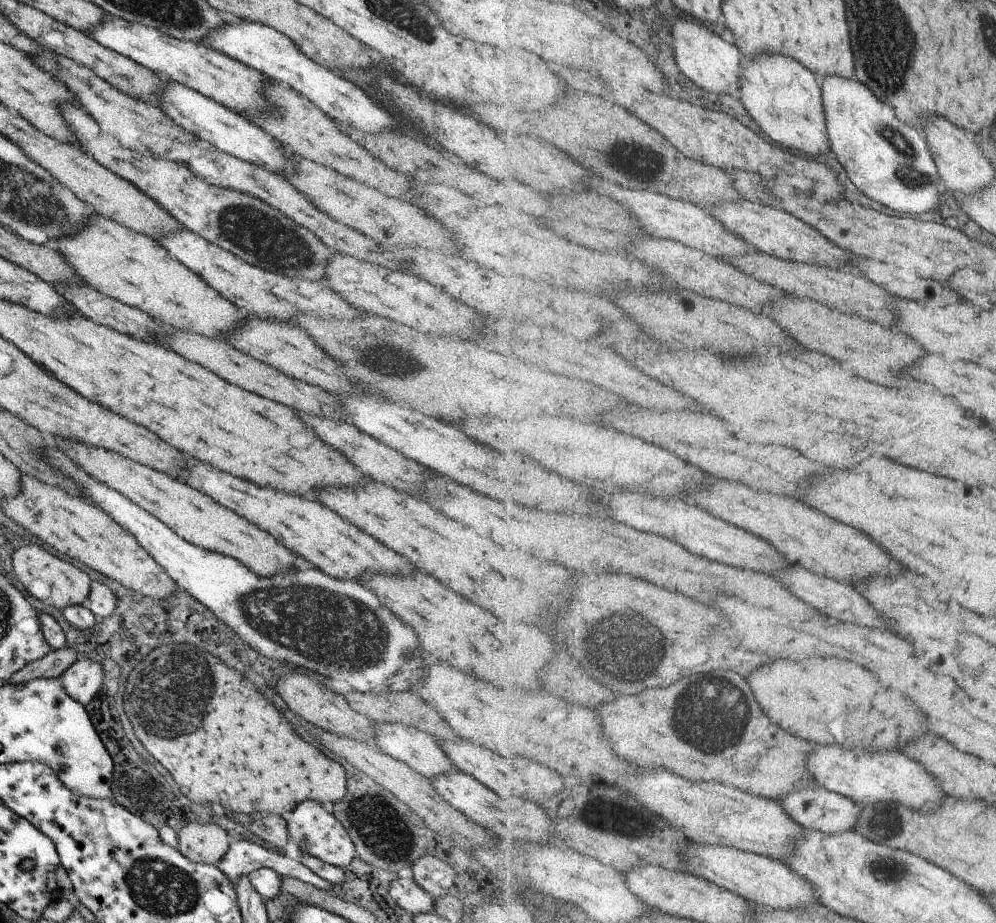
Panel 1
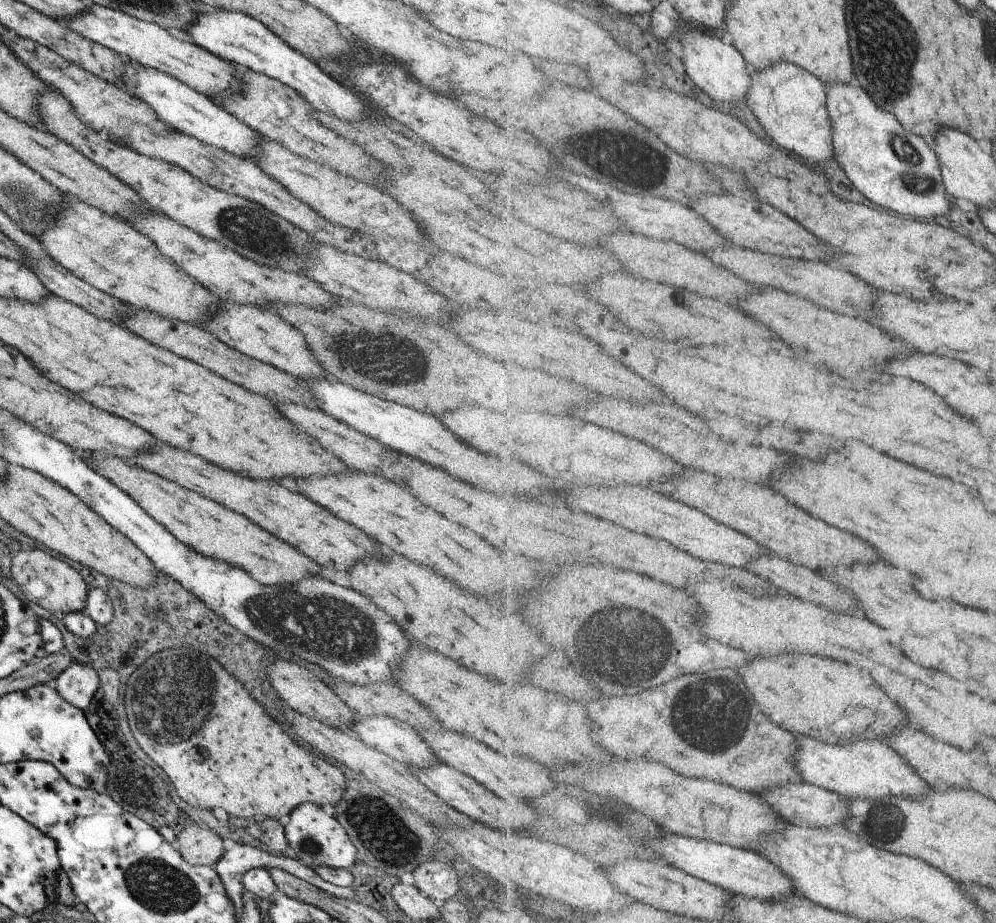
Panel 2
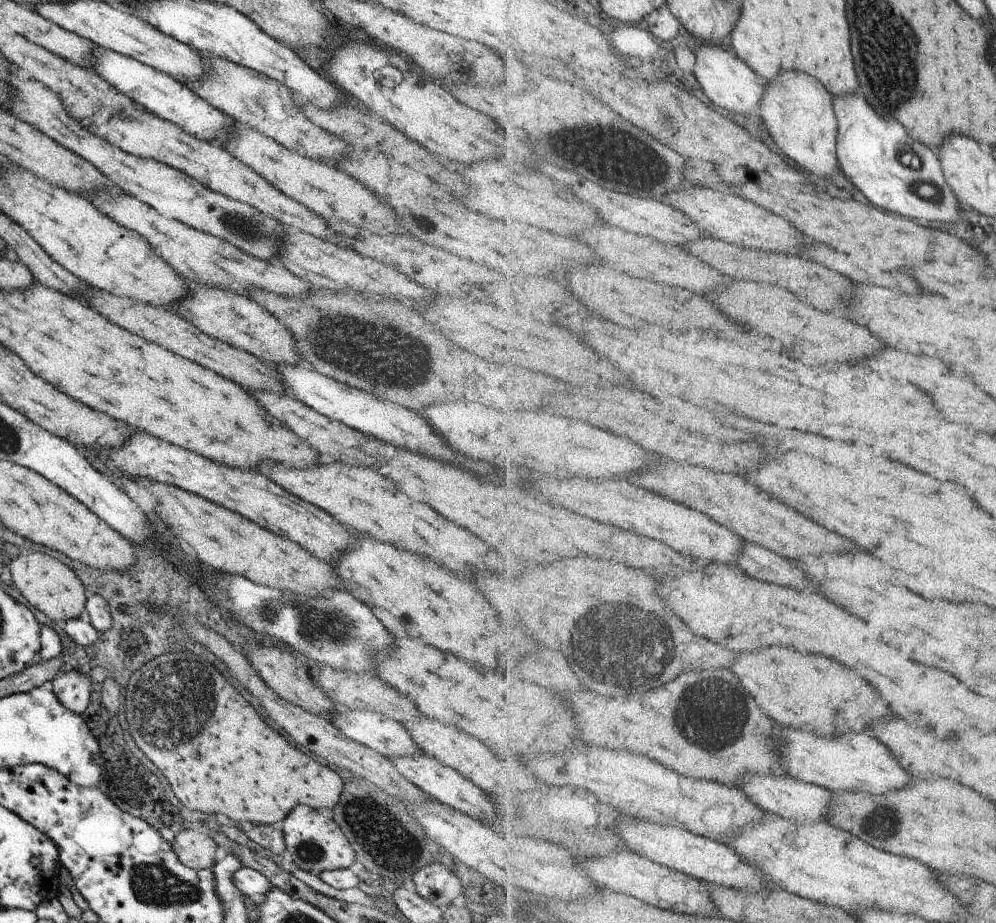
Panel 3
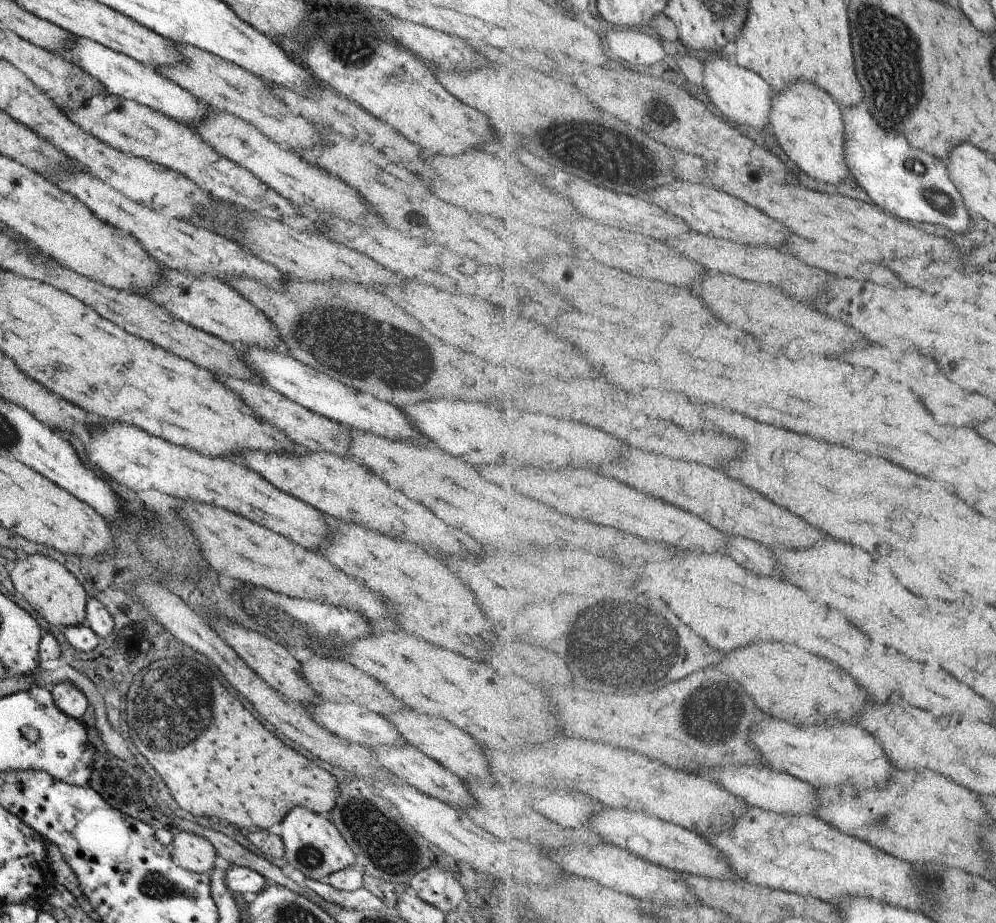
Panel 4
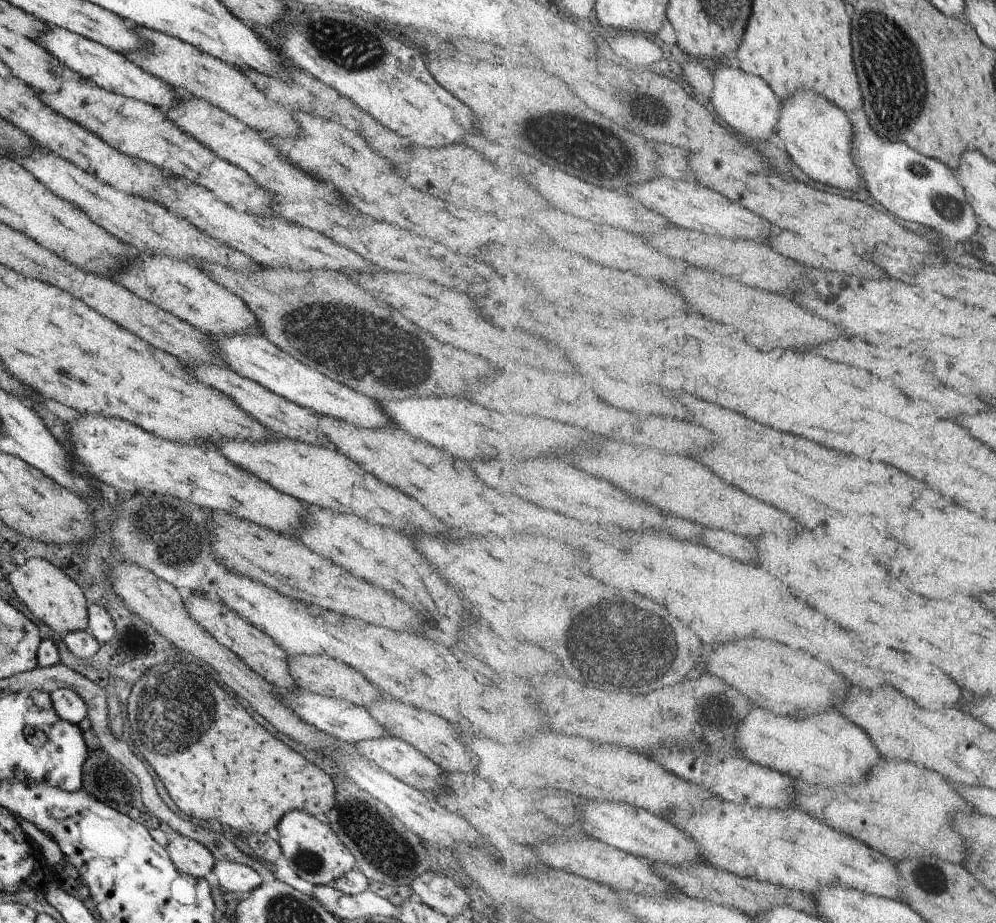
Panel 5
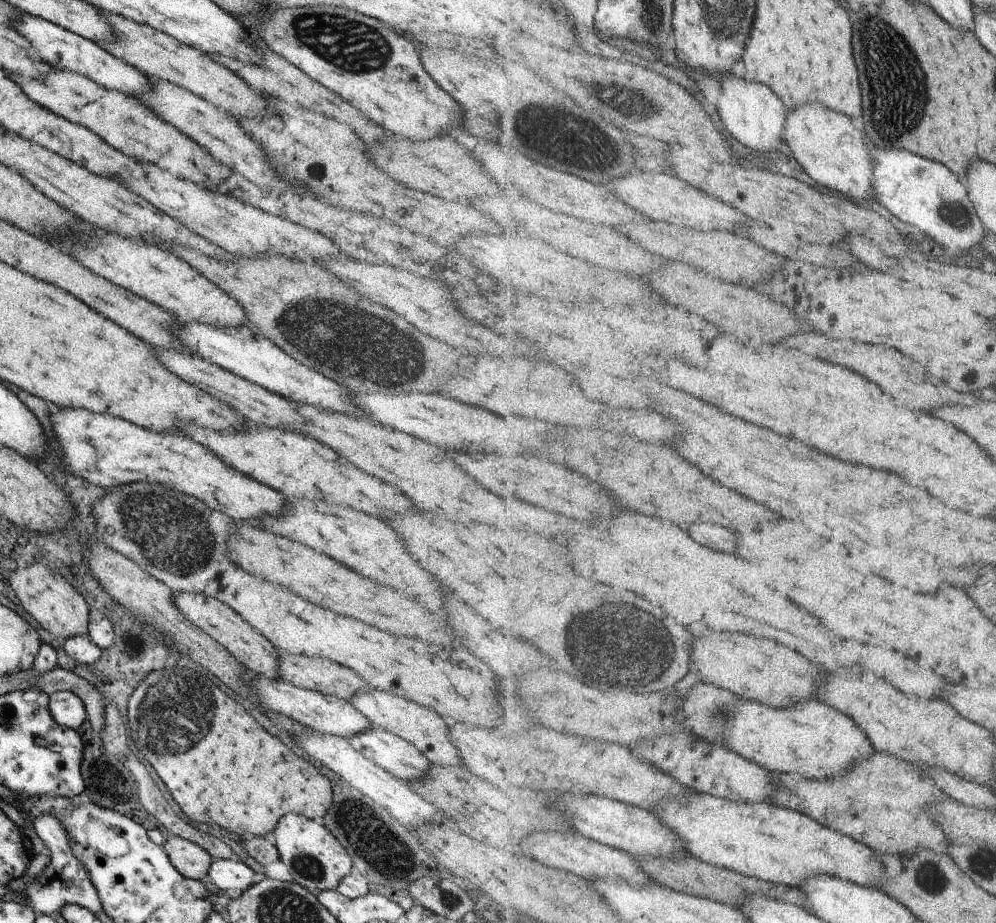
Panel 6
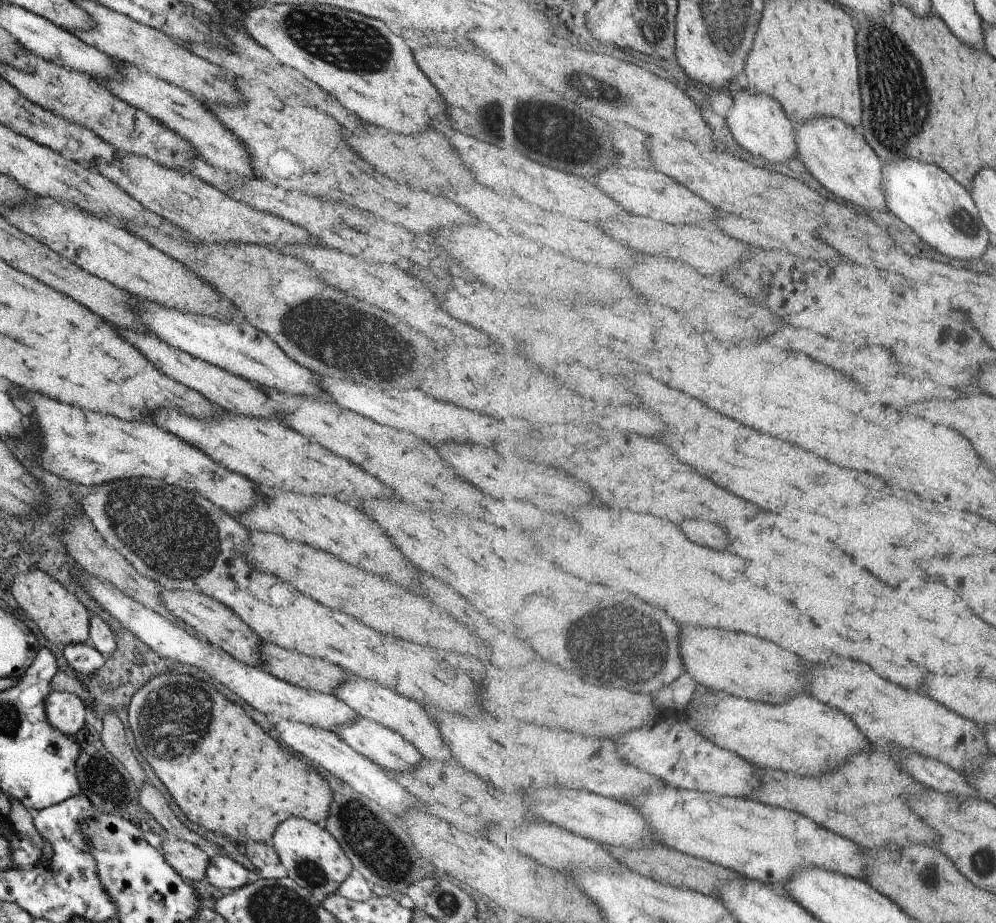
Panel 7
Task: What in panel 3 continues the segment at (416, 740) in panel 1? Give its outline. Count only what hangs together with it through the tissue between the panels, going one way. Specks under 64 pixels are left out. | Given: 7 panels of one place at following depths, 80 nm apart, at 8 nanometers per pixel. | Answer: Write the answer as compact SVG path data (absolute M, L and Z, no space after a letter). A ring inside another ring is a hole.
M339 707L329 715L331 724L335 725L344 736L348 736L352 741L365 745L371 750L388 758L411 757L413 754L424 754L423 750L413 742L410 734L404 729L402 723L395 722L393 719L379 713L362 711L357 709L345 709Z

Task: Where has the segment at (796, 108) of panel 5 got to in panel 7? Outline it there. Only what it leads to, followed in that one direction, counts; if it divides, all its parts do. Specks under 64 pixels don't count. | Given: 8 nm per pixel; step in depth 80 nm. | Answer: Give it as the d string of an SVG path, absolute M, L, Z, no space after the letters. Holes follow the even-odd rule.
M813 118L811 122L801 122L795 126L795 134L799 134L799 156L815 179L837 197L867 210L891 212L883 166L861 130L863 128L853 128L841 118Z

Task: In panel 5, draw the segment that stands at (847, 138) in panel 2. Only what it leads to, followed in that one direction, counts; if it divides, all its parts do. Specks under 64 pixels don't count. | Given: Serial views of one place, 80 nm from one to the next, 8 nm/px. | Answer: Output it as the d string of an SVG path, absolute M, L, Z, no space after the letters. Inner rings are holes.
M865 110L851 112L855 126L854 161L861 166L867 194L898 218L923 224L947 240L963 243L978 232L980 222L954 170L940 160L911 150L905 142L887 142L871 128Z

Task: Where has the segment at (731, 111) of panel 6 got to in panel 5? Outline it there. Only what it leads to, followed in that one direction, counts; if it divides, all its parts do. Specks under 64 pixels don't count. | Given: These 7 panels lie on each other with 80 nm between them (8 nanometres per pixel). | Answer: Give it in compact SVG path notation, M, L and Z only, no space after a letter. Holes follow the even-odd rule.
M725 61L718 63L718 68L710 72L713 78L710 100L719 116L722 116L732 129L740 131L745 141L753 138L769 140L775 136L777 122L781 118L781 104L769 84L761 76L745 72L739 66L732 68L727 66Z

